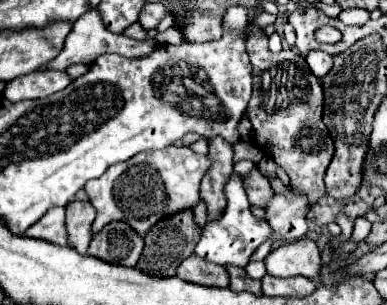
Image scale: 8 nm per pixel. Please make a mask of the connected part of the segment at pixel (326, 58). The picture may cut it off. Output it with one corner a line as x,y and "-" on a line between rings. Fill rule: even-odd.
311,50
305,60
307,60
311,72
313,72
317,78
325,76
327,70
331,70
331,66
333,66
333,58
331,58
327,52
323,52
323,50

